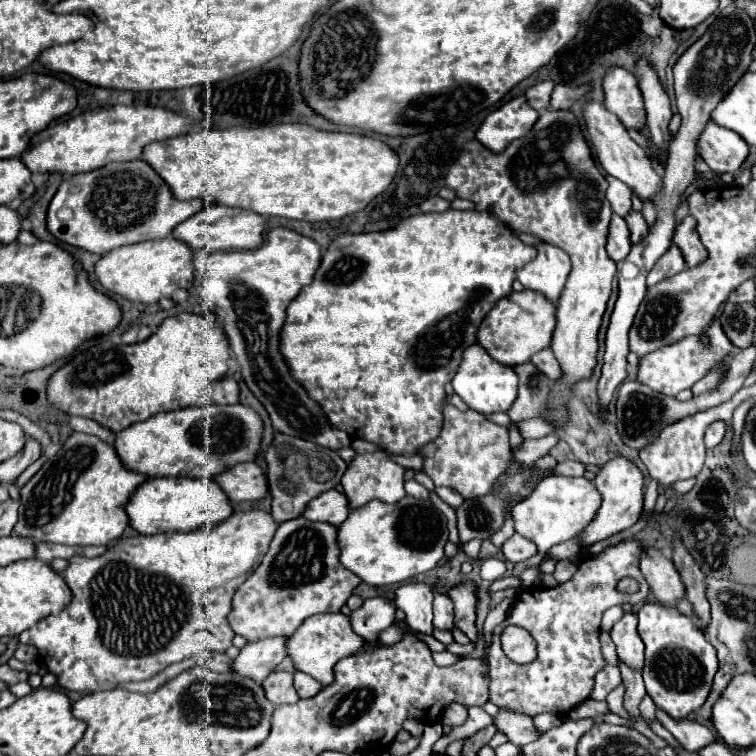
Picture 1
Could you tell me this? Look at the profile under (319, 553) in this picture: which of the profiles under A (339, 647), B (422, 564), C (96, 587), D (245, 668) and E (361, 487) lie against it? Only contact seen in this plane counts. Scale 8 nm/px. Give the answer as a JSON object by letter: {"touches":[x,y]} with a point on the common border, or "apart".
{"A":{"touches":[308,617]},"B":{"touches":[341,562]},"C":{"touches":[246,579]},"D":{"touches":[267,637]},"E":"apart"}

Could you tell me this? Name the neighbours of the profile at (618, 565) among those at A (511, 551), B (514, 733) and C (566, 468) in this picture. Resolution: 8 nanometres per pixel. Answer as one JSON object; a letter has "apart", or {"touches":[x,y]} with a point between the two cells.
{"A":"apart","B":{"touches":[515,712]},"C":"apart"}

